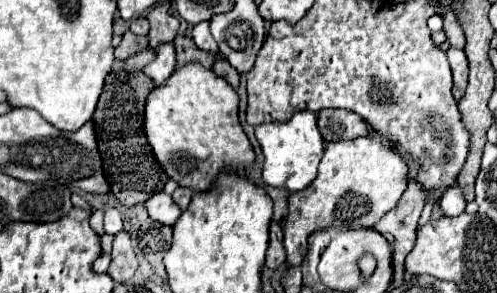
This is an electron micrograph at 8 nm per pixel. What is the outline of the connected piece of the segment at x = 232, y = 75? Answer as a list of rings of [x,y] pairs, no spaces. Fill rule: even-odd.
[[[216,57],[214,65],[212,65],[212,71],[220,77],[224,77],[232,87],[238,87],[238,71],[224,59],[224,57]]]

